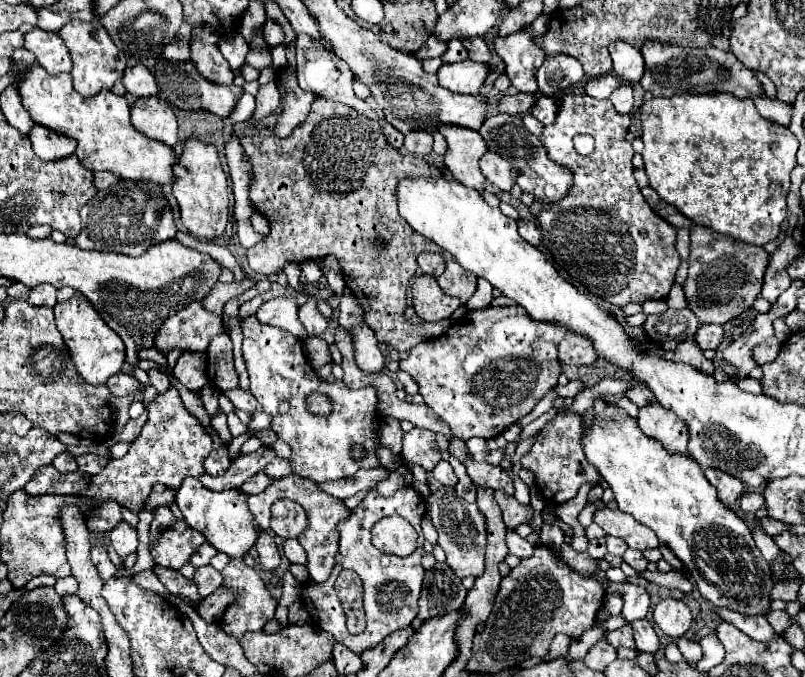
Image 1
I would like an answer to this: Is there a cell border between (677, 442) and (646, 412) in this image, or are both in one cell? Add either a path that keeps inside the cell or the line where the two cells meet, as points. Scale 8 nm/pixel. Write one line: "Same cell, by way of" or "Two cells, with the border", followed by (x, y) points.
Same cell, by way of (656, 431)

